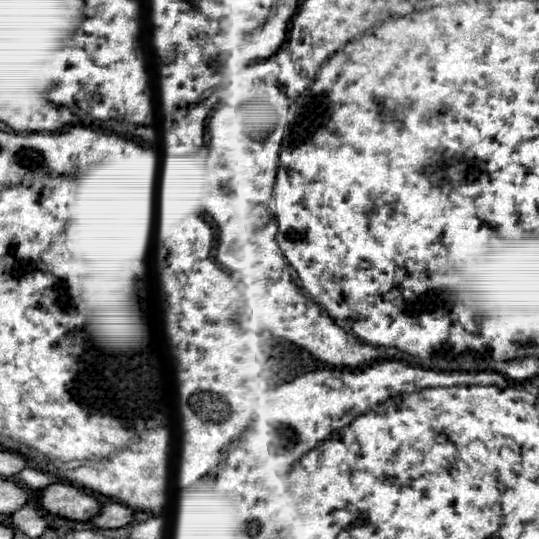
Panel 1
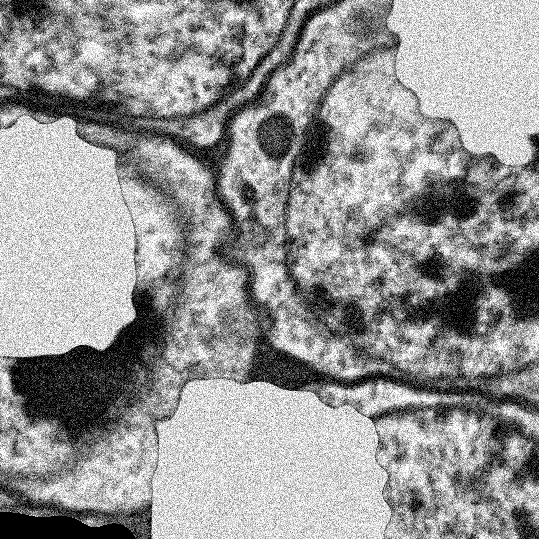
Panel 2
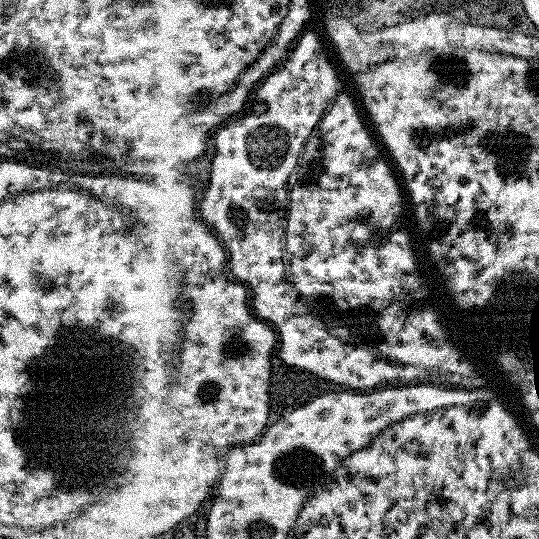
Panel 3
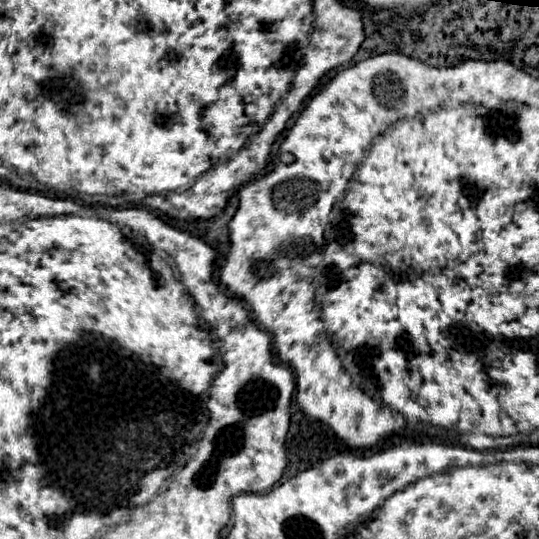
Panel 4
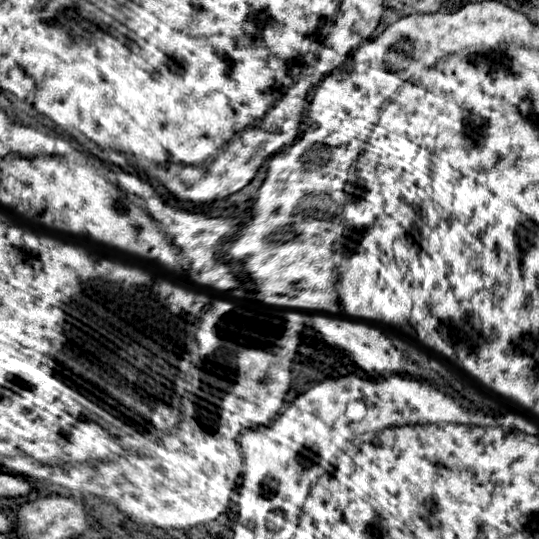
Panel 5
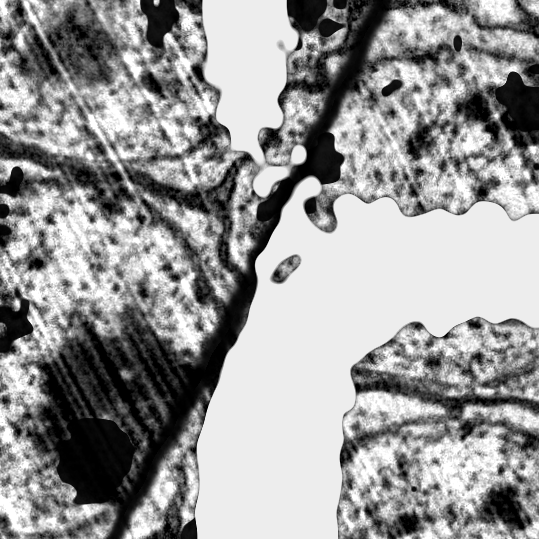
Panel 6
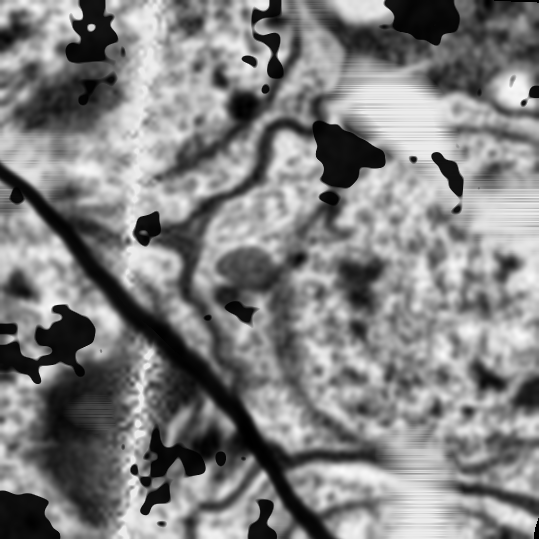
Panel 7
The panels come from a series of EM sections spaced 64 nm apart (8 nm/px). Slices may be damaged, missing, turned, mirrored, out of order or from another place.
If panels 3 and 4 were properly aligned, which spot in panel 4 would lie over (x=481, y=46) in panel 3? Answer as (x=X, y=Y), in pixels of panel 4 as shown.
(x=537, y=98)

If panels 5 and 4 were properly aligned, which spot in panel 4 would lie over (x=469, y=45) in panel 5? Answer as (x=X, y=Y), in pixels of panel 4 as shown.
(x=471, y=102)

